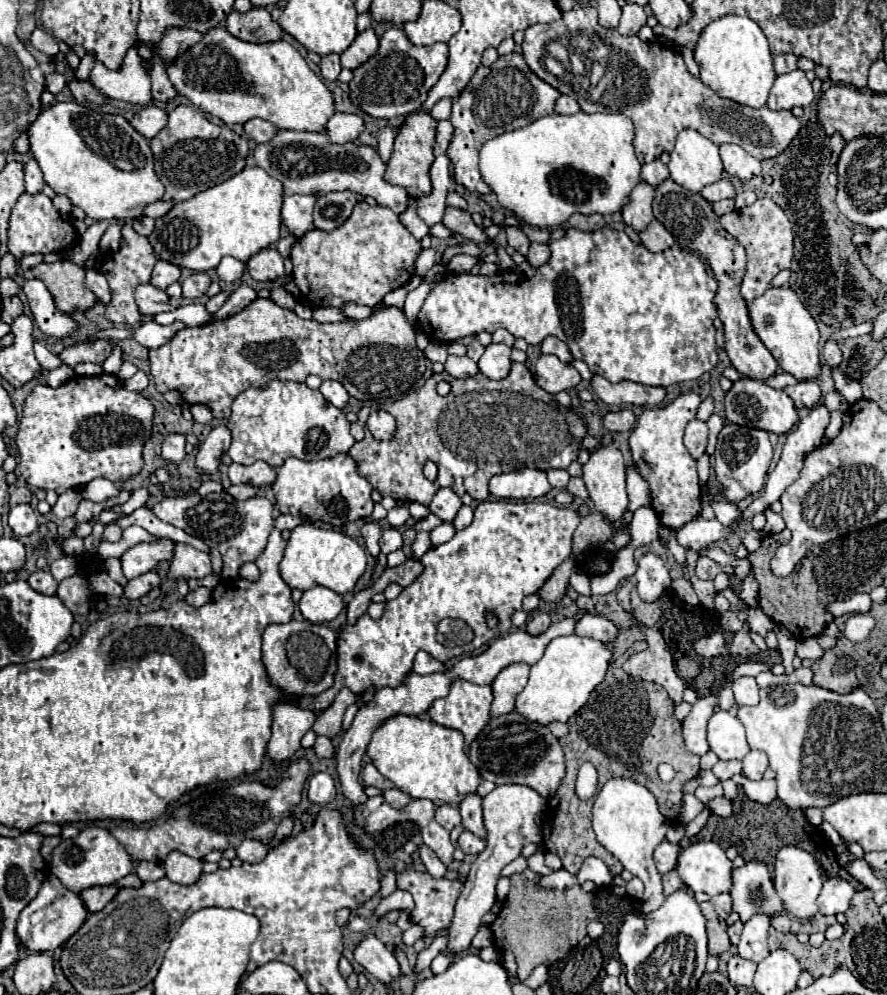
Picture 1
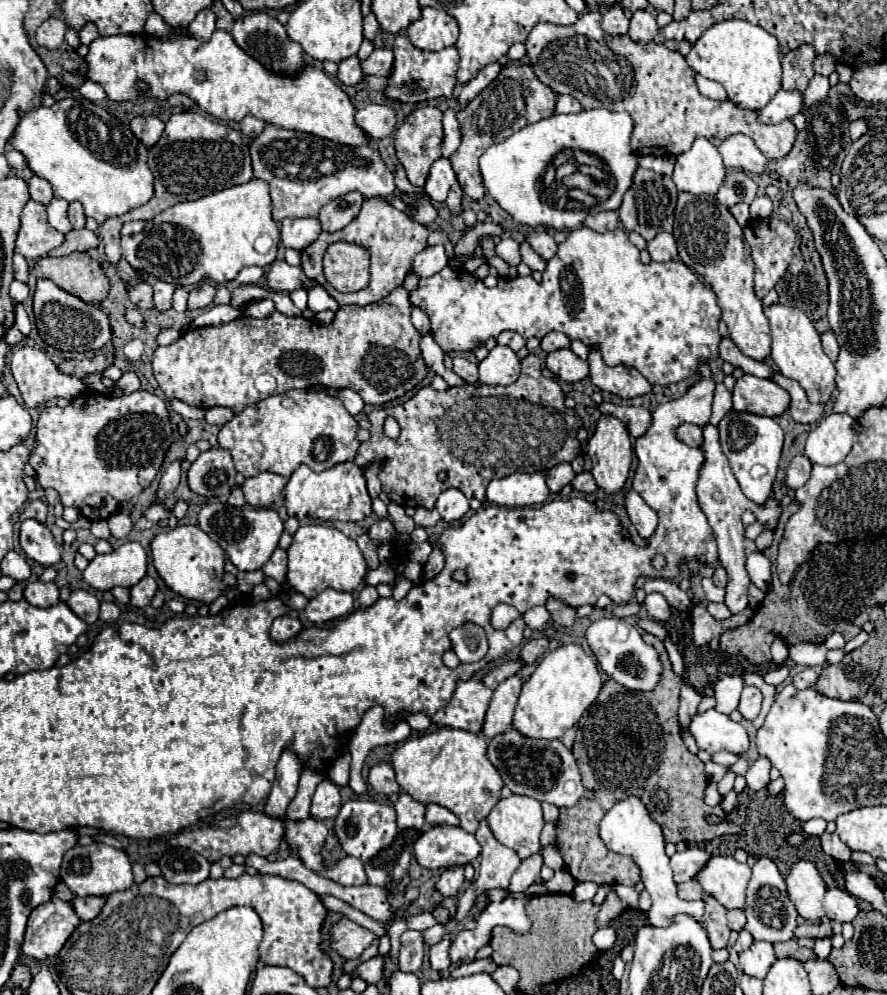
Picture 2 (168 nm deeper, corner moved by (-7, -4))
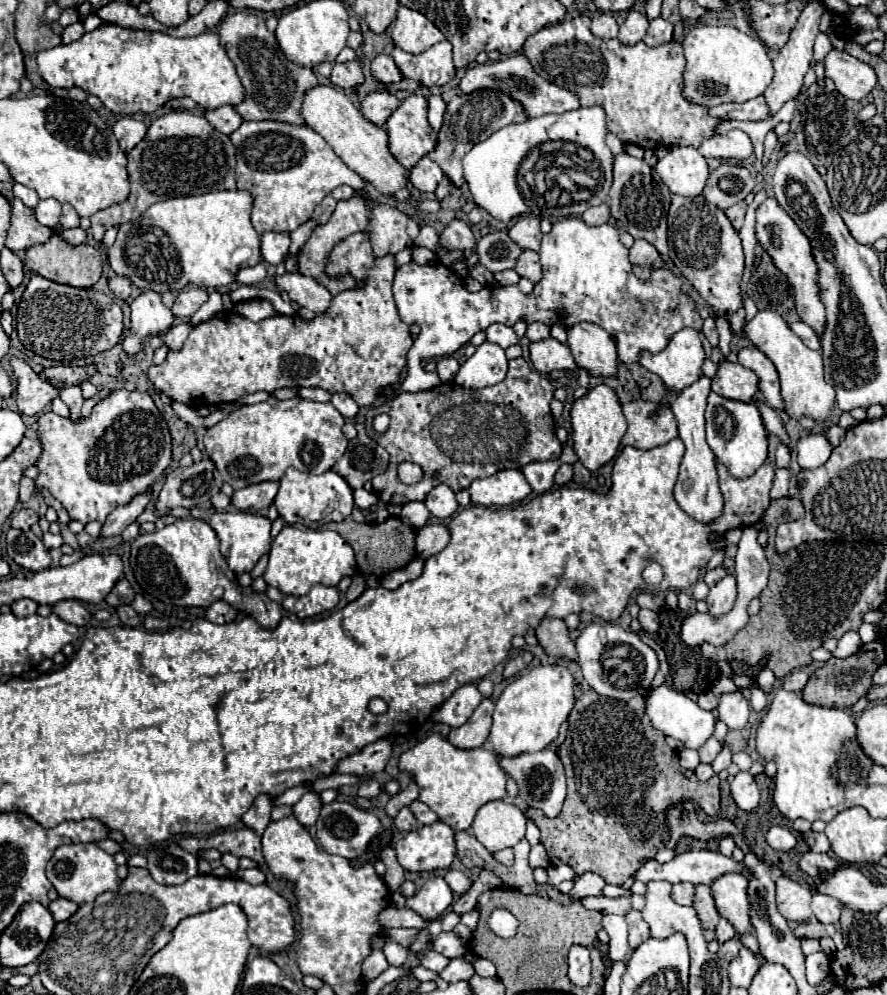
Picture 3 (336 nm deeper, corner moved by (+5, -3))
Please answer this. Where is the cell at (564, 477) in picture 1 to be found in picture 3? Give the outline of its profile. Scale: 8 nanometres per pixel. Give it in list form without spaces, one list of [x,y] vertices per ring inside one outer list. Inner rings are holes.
[[[559,459],[537,461],[537,463],[525,465],[521,471],[523,471],[527,483],[531,485],[531,489],[535,493],[545,493],[545,491],[549,491],[553,487],[553,477],[555,477],[559,465],[561,465]]]

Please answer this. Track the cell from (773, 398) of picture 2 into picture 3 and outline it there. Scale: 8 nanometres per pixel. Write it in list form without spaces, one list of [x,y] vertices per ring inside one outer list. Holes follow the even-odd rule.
[[[723,361],[719,363],[717,375],[711,381],[711,389],[725,399],[753,403],[757,395],[757,375],[739,363]]]

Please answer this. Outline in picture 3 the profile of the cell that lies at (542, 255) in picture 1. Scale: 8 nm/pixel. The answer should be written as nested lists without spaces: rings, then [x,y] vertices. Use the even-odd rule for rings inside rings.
[[[523,215],[523,217],[509,229],[509,237],[511,237],[521,249],[539,251],[539,247],[541,247],[539,217],[535,217],[535,215]]]

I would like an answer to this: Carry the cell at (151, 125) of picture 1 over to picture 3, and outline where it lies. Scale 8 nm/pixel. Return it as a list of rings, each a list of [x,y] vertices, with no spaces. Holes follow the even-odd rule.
[[[121,117],[113,125],[113,133],[121,145],[121,149],[127,153],[131,151],[147,133],[147,125],[143,121],[137,121],[133,117]]]

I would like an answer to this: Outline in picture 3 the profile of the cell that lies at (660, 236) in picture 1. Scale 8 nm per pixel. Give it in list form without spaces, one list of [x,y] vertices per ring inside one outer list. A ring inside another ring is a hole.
[[[645,239],[635,241],[635,245],[629,249],[629,261],[631,261],[633,265],[651,267],[653,261],[657,261],[657,259],[659,259],[657,249],[655,249],[649,241],[645,241]]]

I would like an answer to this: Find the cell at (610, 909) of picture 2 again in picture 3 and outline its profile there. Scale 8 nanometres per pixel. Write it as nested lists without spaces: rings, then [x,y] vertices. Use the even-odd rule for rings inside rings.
[[[585,873],[585,875],[581,875],[575,881],[575,887],[573,887],[571,893],[587,893],[587,895],[601,897],[603,895],[603,887],[605,887],[605,881],[601,879],[601,875],[597,875],[597,873]]]

